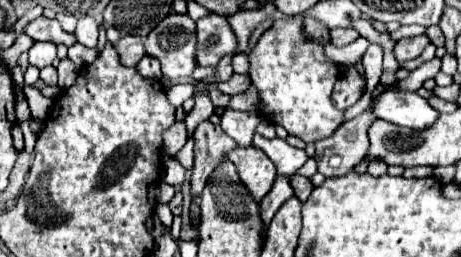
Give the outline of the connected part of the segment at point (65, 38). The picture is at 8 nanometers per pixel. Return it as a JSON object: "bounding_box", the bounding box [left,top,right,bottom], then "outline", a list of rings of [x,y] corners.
{"bounding_box":[23,16,75,46],"outline":[[[39,16],[35,20],[31,20],[23,32],[27,36],[31,36],[33,40],[47,40],[47,42],[53,42],[53,44],[65,44],[65,46],[71,46],[75,44],[75,36],[73,34],[67,34],[57,20],[49,20],[45,16]]]}

